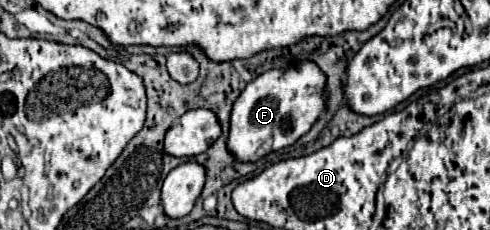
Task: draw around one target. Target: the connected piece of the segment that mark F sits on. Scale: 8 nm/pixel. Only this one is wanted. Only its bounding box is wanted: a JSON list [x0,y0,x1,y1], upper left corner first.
[226,60,324,162]

